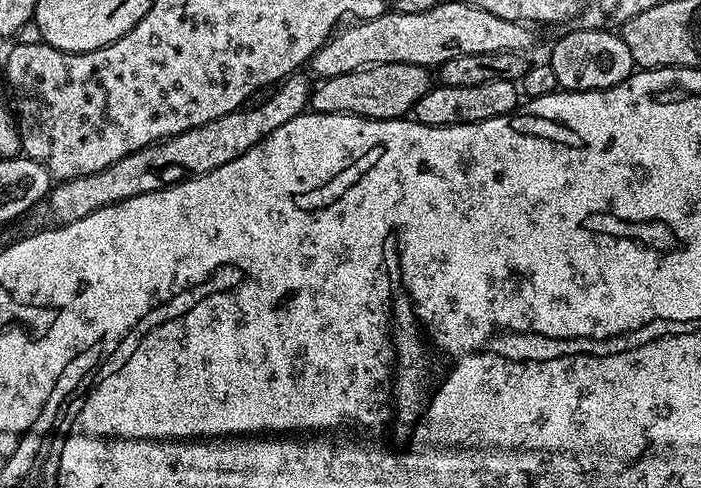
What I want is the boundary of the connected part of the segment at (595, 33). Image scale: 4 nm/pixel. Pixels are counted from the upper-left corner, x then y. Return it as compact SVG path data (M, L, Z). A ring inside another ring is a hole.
M577 28L560 36L546 63L558 77L560 88L565 92L600 92L631 76L634 71L630 46L623 35L606 28Z

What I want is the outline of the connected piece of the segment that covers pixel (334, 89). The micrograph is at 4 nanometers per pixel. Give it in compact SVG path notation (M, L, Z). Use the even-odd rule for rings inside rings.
M370 64L334 78L321 79L313 87L310 108L322 114L398 120L407 117L418 98L422 98L422 94L426 94L433 86L433 73L417 64Z

